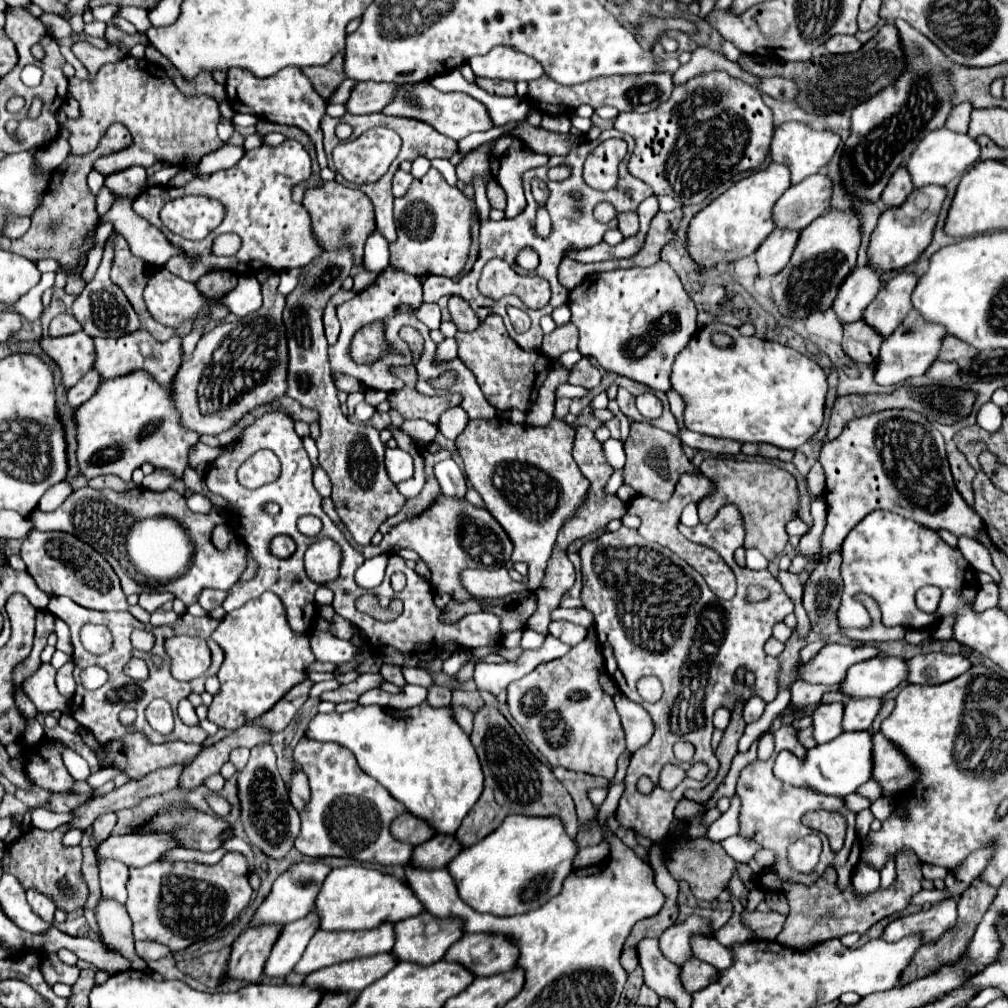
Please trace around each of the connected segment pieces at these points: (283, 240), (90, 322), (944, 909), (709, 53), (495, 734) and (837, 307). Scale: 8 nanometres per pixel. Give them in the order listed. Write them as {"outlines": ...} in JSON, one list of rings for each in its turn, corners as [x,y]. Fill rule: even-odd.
{"outlines":[[[[285,140],[279,146],[259,146],[255,150],[245,152],[245,156],[227,170],[219,170],[211,174],[207,180],[195,178],[189,184],[181,188],[169,188],[169,186],[153,186],[147,188],[143,194],[139,194],[133,202],[133,210],[155,224],[173,244],[181,246],[187,256],[175,256],[165,264],[165,268],[173,274],[207,274],[211,268],[219,270],[231,270],[231,272],[257,272],[261,268],[273,268],[273,270],[287,270],[305,266],[311,260],[319,256],[323,246],[313,236],[311,228],[311,216],[305,210],[305,206],[295,204],[291,200],[291,190],[295,184],[309,180],[311,176],[311,158],[307,150],[297,140]],[[183,194],[205,194],[209,198],[217,198],[225,204],[225,220],[213,232],[213,236],[207,236],[199,242],[185,240],[169,232],[165,224],[159,218],[159,210],[163,204],[171,198],[179,198]],[[223,232],[235,232],[241,238],[241,248],[233,256],[215,256],[211,252],[213,240]]],[[[109,246],[105,252],[103,252],[103,260],[99,264],[99,270],[95,274],[95,278],[85,286],[85,290],[75,298],[73,306],[71,306],[71,312],[75,314],[77,322],[83,326],[83,330],[91,336],[91,338],[97,338],[97,336],[113,336],[113,338],[119,338],[119,336],[125,336],[125,334],[131,334],[135,330],[141,328],[139,324],[139,318],[133,310],[133,306],[129,304],[129,300],[123,296],[123,290],[111,282],[109,278],[109,268],[111,268],[111,260],[113,260],[113,248]]],[[[949,898],[939,904],[933,904],[929,910],[891,920],[883,932],[883,938],[887,942],[897,942],[907,934],[921,934],[925,942],[933,942],[941,936],[941,932],[951,928],[955,920],[957,920],[957,902]]],[[[697,46],[697,50],[693,50],[693,56],[691,60],[681,66],[679,70],[673,72],[673,86],[681,86],[685,84],[689,78],[695,78],[699,74],[705,74],[705,72],[713,72],[713,70],[719,70],[719,72],[729,72],[729,76],[733,78],[739,78],[743,82],[755,82],[759,78],[743,72],[735,62],[729,62],[723,54],[719,54],[717,50],[711,50],[707,46]]],[[[483,704],[475,712],[471,742],[477,750],[479,762],[485,772],[485,790],[477,800],[475,808],[465,816],[463,824],[457,830],[457,840],[469,848],[487,834],[491,834],[507,814],[525,814],[525,816],[561,816],[571,838],[577,834],[577,814],[575,804],[565,786],[553,776],[553,770],[533,756],[533,752],[523,744],[513,726],[505,716],[495,708]]],[[[855,266],[853,272],[845,278],[845,282],[839,288],[839,294],[833,302],[833,310],[837,312],[841,322],[853,322],[859,320],[865,312],[865,308],[873,302],[881,288],[881,272],[877,268]]]]}

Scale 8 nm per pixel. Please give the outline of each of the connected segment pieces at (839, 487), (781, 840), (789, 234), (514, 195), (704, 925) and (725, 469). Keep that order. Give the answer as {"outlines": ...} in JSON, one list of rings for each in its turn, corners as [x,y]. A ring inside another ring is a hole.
{"outlines":[[[[883,410],[877,414],[869,414],[863,418],[851,420],[839,438],[823,444],[819,462],[823,464],[827,486],[825,486],[825,502],[827,502],[827,526],[821,538],[821,556],[839,552],[845,536],[851,532],[851,528],[861,522],[869,512],[873,510],[889,510],[895,514],[901,514],[905,518],[911,518],[931,530],[949,530],[953,536],[969,536],[977,540],[979,530],[983,528],[981,516],[967,506],[963,496],[957,492],[947,454],[945,454],[945,442],[941,432],[921,414],[911,410]]],[[[779,728],[775,732],[775,752],[773,756],[767,760],[767,762],[759,762],[755,760],[753,764],[749,764],[747,768],[743,768],[741,776],[739,776],[739,782],[737,782],[737,794],[741,796],[743,800],[743,806],[741,806],[741,818],[740,831],[741,836],[745,838],[751,838],[755,840],[757,844],[761,844],[763,848],[771,848],[777,852],[777,862],[771,866],[771,868],[765,868],[765,872],[759,876],[759,886],[765,888],[765,890],[781,890],[781,884],[783,880],[793,880],[793,882],[801,882],[801,884],[813,884],[815,878],[819,878],[823,874],[823,870],[827,868],[827,864],[837,864],[837,874],[839,874],[839,882],[837,886],[841,890],[845,890],[849,886],[849,880],[851,880],[851,872],[855,868],[855,864],[859,862],[861,858],[861,844],[859,844],[859,838],[857,838],[857,830],[855,830],[855,812],[851,812],[847,806],[845,806],[845,800],[837,798],[837,796],[821,796],[819,792],[813,792],[811,788],[797,788],[797,786],[791,786],[791,784],[785,784],[781,780],[775,778],[773,774],[773,760],[775,756],[783,750],[783,748],[795,748],[797,754],[807,756],[807,748],[799,742],[797,738],[799,730],[797,728]],[[809,810],[835,810],[835,812],[841,812],[845,818],[847,818],[847,838],[845,838],[845,844],[839,852],[833,852],[829,848],[829,842],[827,838],[821,836],[821,842],[823,842],[823,852],[821,852],[821,858],[819,858],[819,866],[811,872],[811,874],[805,874],[805,876],[797,876],[799,872],[791,870],[789,868],[789,862],[785,860],[785,852],[787,852],[787,846],[793,844],[795,840],[807,836],[807,834],[813,834],[813,830],[805,828],[801,824],[801,816]]],[[[775,228],[755,252],[757,264],[759,264],[759,276],[765,278],[765,276],[781,272],[787,266],[797,246],[797,240],[799,240],[799,232]]],[[[503,134],[497,140],[493,140],[489,148],[491,174],[507,194],[507,208],[505,208],[507,218],[515,218],[519,212],[525,210],[525,204],[527,204],[521,188],[521,174],[529,168],[547,164],[547,160],[549,156],[533,152],[517,136]]],[[[691,914],[685,922],[673,924],[667,928],[659,938],[659,948],[667,960],[671,960],[677,966],[683,966],[689,958],[693,958],[691,950],[691,936],[701,934],[705,938],[713,938],[713,928],[709,918],[701,918],[697,914]]],[[[717,456],[705,458],[699,470],[705,476],[709,476],[717,486],[717,492],[713,496],[707,496],[705,500],[699,502],[701,522],[709,522],[719,512],[719,508],[735,504],[739,514],[743,516],[745,548],[757,548],[767,560],[777,558],[783,552],[789,538],[785,532],[785,524],[793,520],[799,510],[799,492],[795,476],[783,468],[777,468],[775,464],[739,462],[733,458],[717,458]]]]}

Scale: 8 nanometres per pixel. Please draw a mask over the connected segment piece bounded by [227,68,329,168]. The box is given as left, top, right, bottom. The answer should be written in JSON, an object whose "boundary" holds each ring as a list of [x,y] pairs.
{"boundary":[[[231,68],[227,76],[227,102],[233,106],[235,112],[255,114],[267,122],[301,128],[303,132],[309,134],[309,138],[317,148],[319,166],[321,168],[327,166],[323,150],[323,132],[319,128],[319,122],[325,114],[325,108],[329,106],[329,100],[325,100],[313,90],[309,78],[299,68],[283,68],[281,72],[277,72],[277,76],[269,76],[265,80],[253,76],[251,72],[245,72],[243,68]]]}

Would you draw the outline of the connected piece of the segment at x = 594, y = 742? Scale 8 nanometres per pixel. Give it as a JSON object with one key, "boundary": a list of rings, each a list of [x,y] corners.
{"boundary":[[[589,638],[573,646],[563,658],[551,660],[547,664],[541,664],[521,680],[515,680],[507,688],[507,704],[513,714],[513,718],[523,728],[525,736],[537,746],[537,750],[549,760],[553,768],[563,766],[567,770],[575,772],[587,772],[597,774],[607,780],[615,776],[617,770],[617,758],[621,752],[625,752],[625,732],[619,720],[619,714],[615,710],[613,698],[599,686],[599,676],[605,674],[605,664],[601,656],[601,646]]]}

